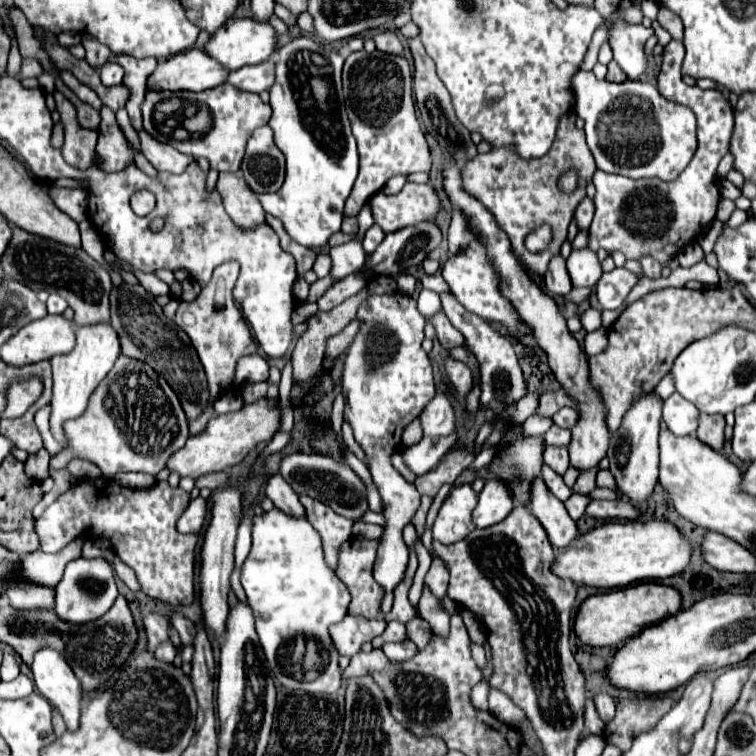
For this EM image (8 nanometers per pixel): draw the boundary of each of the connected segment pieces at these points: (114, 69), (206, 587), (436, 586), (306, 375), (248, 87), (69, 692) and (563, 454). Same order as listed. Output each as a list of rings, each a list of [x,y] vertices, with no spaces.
[[[108,61],[108,63],[104,63],[102,69],[100,69],[100,77],[102,77],[102,83],[104,83],[104,85],[120,85],[124,73],[122,73],[122,67],[120,67],[118,63]]]
[[[224,487],[214,491],[212,495],[214,505],[212,505],[212,521],[206,531],[206,539],[202,545],[202,611],[204,619],[208,625],[210,635],[218,637],[224,633],[226,619],[228,619],[228,591],[230,591],[230,573],[234,569],[234,543],[236,543],[236,533],[240,525],[240,515],[242,515],[242,505],[240,505],[240,493],[234,487]]]
[[[434,557],[434,559],[432,559],[430,571],[426,573],[424,583],[434,591],[436,597],[442,599],[442,597],[446,595],[446,587],[448,587],[448,569],[446,569],[446,563],[444,563],[440,557]]]
[[[376,277],[372,283],[368,283],[360,293],[348,297],[344,303],[340,303],[338,307],[334,307],[332,311],[316,311],[314,315],[310,315],[306,319],[306,331],[300,335],[294,351],[292,351],[292,365],[294,365],[294,379],[298,383],[308,383],[312,377],[316,377],[318,373],[322,373],[322,359],[324,359],[324,351],[326,351],[326,341],[340,333],[352,319],[354,313],[358,311],[358,305],[362,305],[362,301],[366,301],[366,297],[370,297],[370,293],[392,293],[394,289],[398,289],[394,277]]]
[[[268,59],[258,65],[248,65],[248,67],[236,69],[228,75],[226,83],[234,85],[236,89],[242,89],[242,91],[262,93],[262,91],[270,89],[274,83],[274,61]]]
[[[40,649],[34,655],[32,673],[36,689],[62,713],[68,731],[78,729],[84,691],[64,657],[54,649]]]
[[[548,445],[546,453],[544,453],[544,463],[550,465],[558,475],[564,475],[564,471],[570,465],[568,449],[566,447],[552,447],[552,445]]]

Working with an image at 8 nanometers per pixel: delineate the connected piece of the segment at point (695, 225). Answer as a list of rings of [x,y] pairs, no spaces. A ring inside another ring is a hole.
[[[670,41],[664,47],[662,57],[664,61],[662,71],[658,75],[658,91],[666,99],[686,105],[694,111],[698,119],[698,151],[690,165],[682,171],[682,175],[670,183],[660,179],[634,181],[622,175],[602,173],[600,169],[596,169],[596,215],[590,225],[588,247],[592,251],[598,251],[602,247],[608,253],[622,251],[626,259],[640,259],[644,255],[650,255],[662,265],[666,265],[668,259],[678,255],[678,251],[684,245],[702,235],[716,217],[716,207],[720,201],[716,167],[730,149],[730,137],[734,131],[734,111],[730,101],[722,95],[722,91],[704,91],[700,87],[688,87],[686,83],[682,83],[682,41]]]

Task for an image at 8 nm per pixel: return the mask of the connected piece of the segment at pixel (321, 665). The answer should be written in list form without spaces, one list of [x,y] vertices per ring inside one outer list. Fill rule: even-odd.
[[[276,507],[262,515],[254,515],[252,549],[242,565],[240,583],[246,591],[248,605],[252,607],[256,619],[256,633],[274,677],[282,685],[286,685],[284,677],[294,679],[294,683],[288,685],[306,693],[336,693],[342,685],[342,669],[338,665],[338,651],[330,639],[328,627],[332,623],[338,623],[348,613],[350,593],[346,585],[334,575],[334,571],[326,565],[322,539],[318,537],[318,531],[306,521],[306,517],[290,517]]]

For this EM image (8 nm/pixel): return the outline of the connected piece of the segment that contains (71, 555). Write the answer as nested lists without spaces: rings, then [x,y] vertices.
[[[74,539],[66,549],[60,549],[56,555],[34,551],[22,557],[22,573],[26,581],[34,581],[34,585],[50,585],[54,589],[62,579],[66,563],[78,559],[82,555],[84,539]]]

